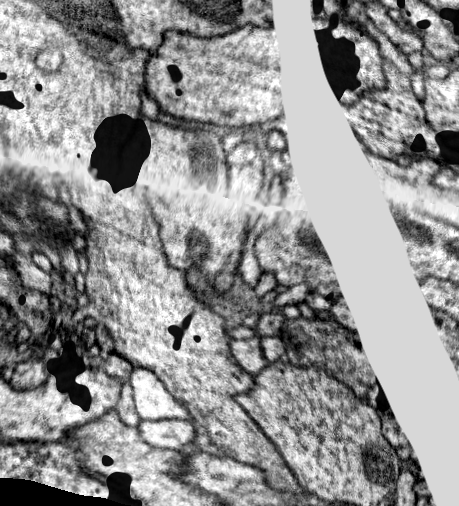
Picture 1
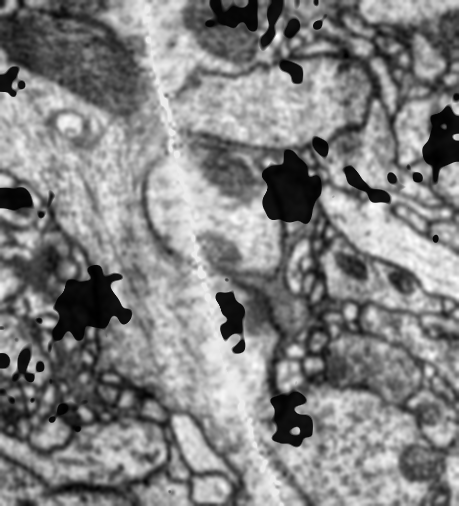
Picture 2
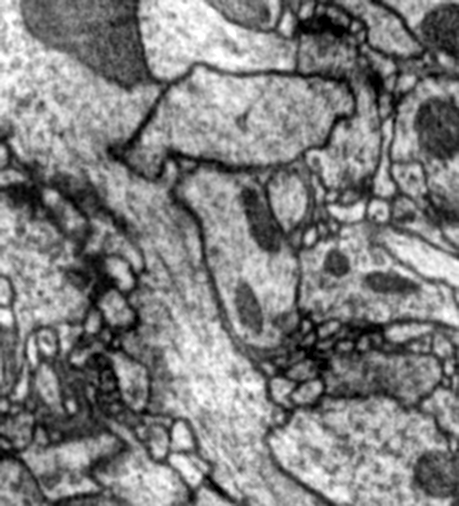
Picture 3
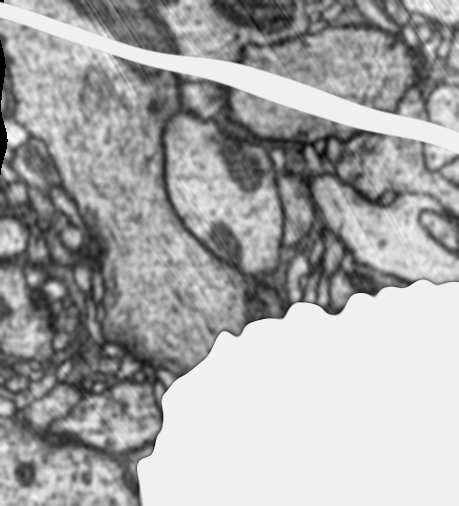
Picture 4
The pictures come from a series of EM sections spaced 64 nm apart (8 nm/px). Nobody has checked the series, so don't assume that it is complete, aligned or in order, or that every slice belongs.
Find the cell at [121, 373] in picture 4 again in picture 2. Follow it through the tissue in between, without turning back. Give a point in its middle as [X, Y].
[128, 397]

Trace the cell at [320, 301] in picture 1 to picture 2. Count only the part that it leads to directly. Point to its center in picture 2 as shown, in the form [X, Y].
[350, 312]

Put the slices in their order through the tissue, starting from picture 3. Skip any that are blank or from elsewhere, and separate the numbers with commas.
3, 1, 2, 4

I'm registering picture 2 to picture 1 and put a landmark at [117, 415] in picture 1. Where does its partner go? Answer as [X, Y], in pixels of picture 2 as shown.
[164, 470]

